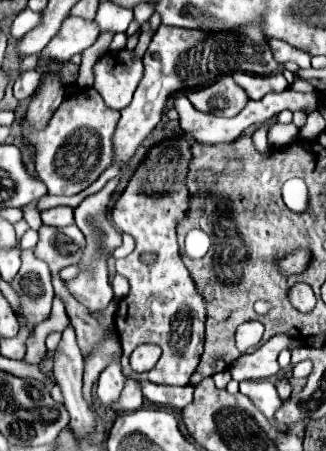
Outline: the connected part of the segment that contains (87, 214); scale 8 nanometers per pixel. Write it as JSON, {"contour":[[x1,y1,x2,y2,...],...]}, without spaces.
{"contour":[[116,176,114,180,110,180,98,194,94,196,88,196,78,208,74,208,74,218,76,218,76,226,82,230,82,234,86,236,86,252,84,252,84,258,80,260,80,274,66,282,68,284,68,290,72,292,72,296,84,304,90,312,100,312,104,310,114,294,112,294,112,286,108,282,108,268,106,268,106,260,108,260,108,254,118,248,122,244,122,236,114,230,112,222,108,220,108,196,114,192,116,184,118,184,118,178]]}

